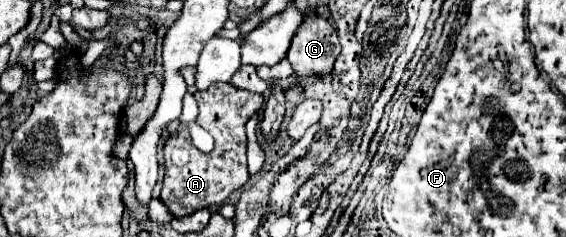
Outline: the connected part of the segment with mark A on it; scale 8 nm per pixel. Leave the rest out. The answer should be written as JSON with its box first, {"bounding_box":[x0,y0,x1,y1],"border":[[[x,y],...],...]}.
{"bounding_box":[160,83,264,217],"border":[[[212,83],[206,91],[194,93],[198,101],[198,119],[196,123],[204,127],[214,137],[214,149],[210,153],[202,153],[192,145],[188,125],[180,125],[176,135],[170,135],[164,145],[164,187],[160,199],[170,209],[174,217],[192,215],[198,209],[220,207],[228,195],[248,181],[248,165],[246,165],[246,131],[244,125],[264,105],[264,97],[260,93],[252,93],[246,89],[238,89],[230,83]]]}

